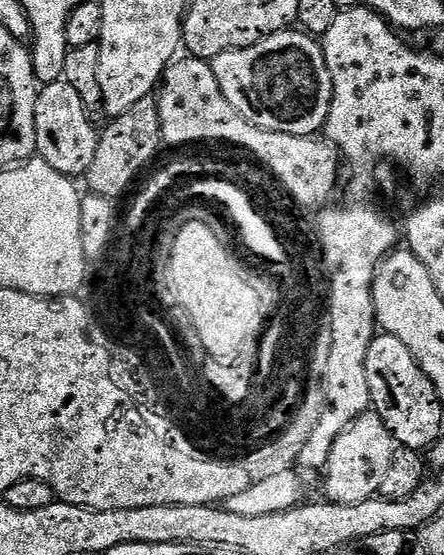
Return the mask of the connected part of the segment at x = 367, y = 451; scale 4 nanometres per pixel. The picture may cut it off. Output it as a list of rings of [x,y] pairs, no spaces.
[[[373,411],[361,413],[359,417],[344,430],[332,443],[332,455],[328,455],[328,463],[324,470],[326,476],[325,500],[332,503],[364,503],[364,499],[377,497],[380,482],[384,479],[396,448],[393,435]]]

